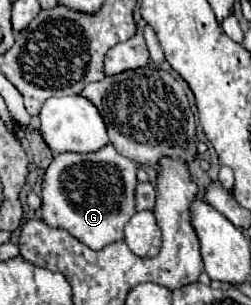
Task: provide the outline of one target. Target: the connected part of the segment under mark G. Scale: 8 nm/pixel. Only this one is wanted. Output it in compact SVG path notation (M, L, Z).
M111 143L95 153L59 153L43 175L43 221L67 229L91 249L103 249L123 239L123 227L133 217L137 163L123 157Z

